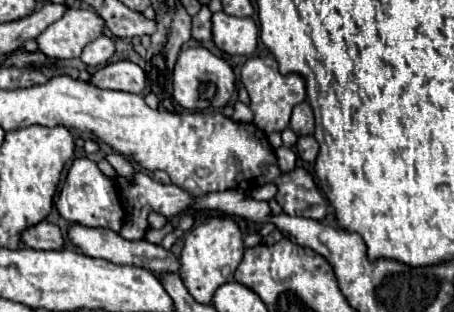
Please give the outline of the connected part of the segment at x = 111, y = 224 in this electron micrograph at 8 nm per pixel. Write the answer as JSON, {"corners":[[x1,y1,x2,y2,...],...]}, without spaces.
{"corners":[[76,158,72,162,66,182,60,190,56,208,64,220,80,224,80,226,90,226,90,228,110,228,110,230,118,232,122,228,122,220,124,220,124,210,122,210,122,202,120,202,114,180,106,178,98,170,96,162,92,162,88,158]]}

